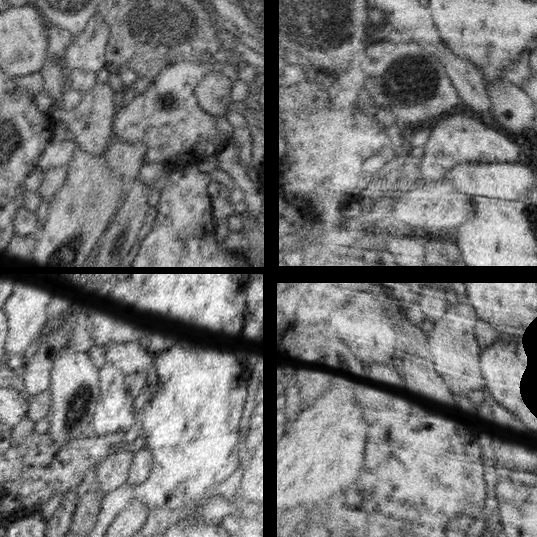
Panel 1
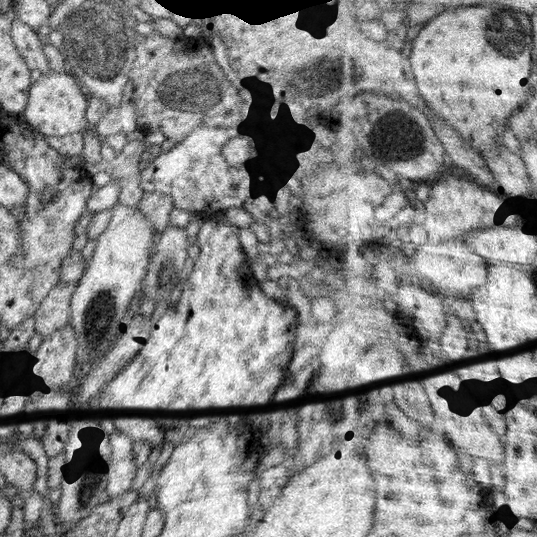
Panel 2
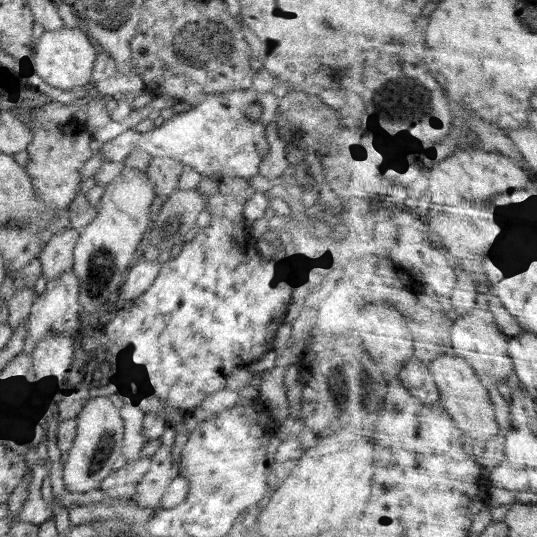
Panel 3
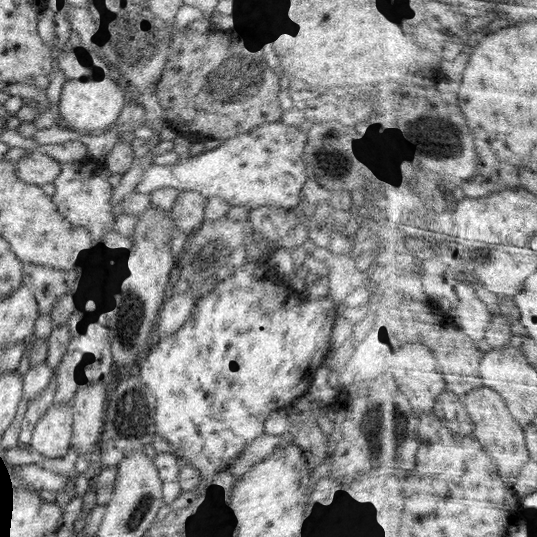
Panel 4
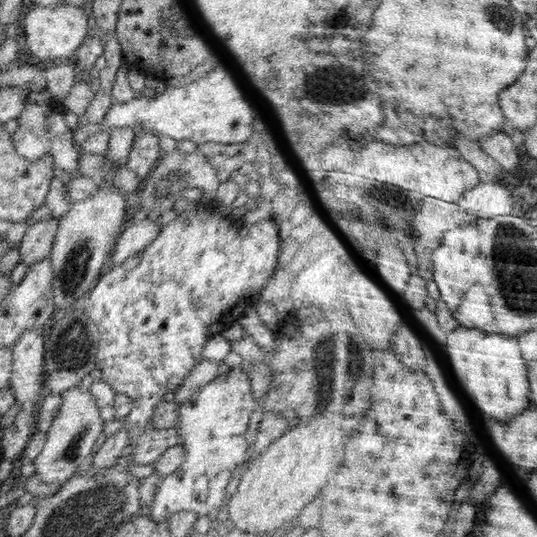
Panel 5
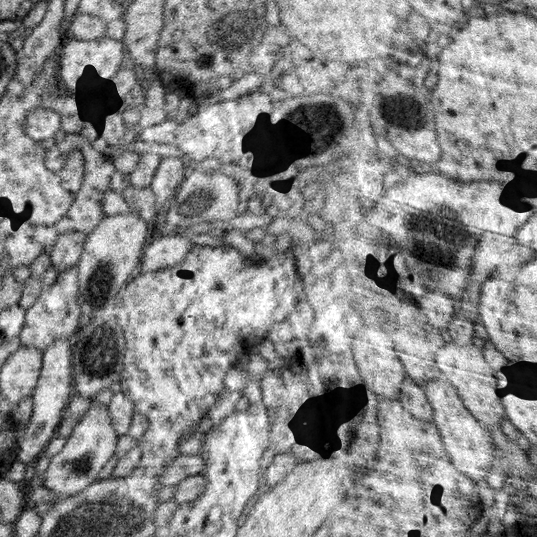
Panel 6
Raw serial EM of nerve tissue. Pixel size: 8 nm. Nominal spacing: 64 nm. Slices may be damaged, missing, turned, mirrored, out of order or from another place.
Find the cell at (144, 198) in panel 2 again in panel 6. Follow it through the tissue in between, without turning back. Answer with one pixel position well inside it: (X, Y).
(169, 176)

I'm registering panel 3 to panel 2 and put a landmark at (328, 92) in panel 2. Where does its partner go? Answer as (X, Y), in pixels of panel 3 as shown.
(335, 47)

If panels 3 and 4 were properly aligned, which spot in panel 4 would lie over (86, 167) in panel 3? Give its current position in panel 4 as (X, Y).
(108, 199)

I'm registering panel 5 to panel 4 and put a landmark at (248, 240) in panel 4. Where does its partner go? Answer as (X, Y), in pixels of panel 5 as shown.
(197, 176)

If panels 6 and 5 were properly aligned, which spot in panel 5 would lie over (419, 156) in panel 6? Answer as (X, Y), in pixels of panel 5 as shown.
(355, 125)

